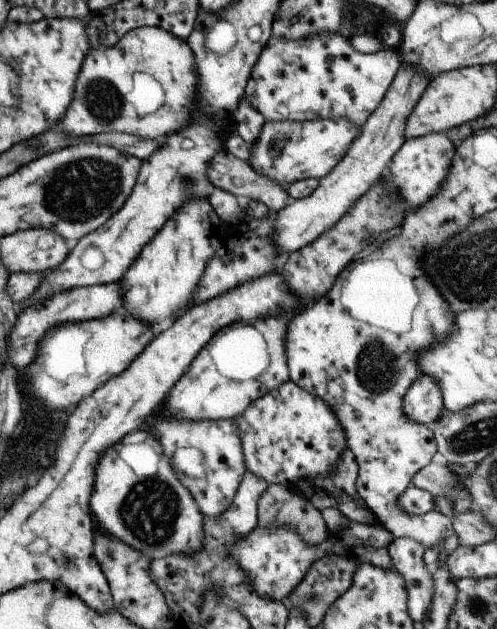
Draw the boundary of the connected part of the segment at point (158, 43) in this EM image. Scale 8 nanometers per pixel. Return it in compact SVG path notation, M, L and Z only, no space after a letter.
M160 26L133 29L116 45L89 47L66 115L52 129L25 142L43 156L82 137L101 133L124 132L154 140L168 137L192 119L198 76L194 53L187 41Z

